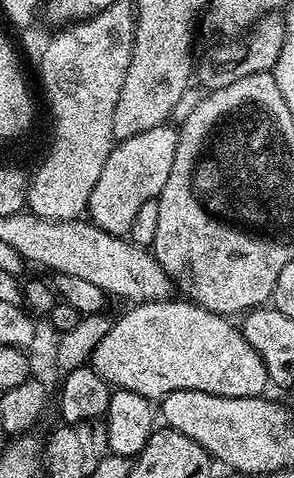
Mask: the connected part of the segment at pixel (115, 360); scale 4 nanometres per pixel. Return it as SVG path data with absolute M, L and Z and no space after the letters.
M192 300L185 302L138 302L130 305L129 311L114 321L107 336L99 340L93 350L91 365L110 387L139 392L139 396L160 400L176 390L207 392L211 396L228 398L259 398L270 385L269 373L259 352L245 339L244 333L232 326L223 314L204 310Z

